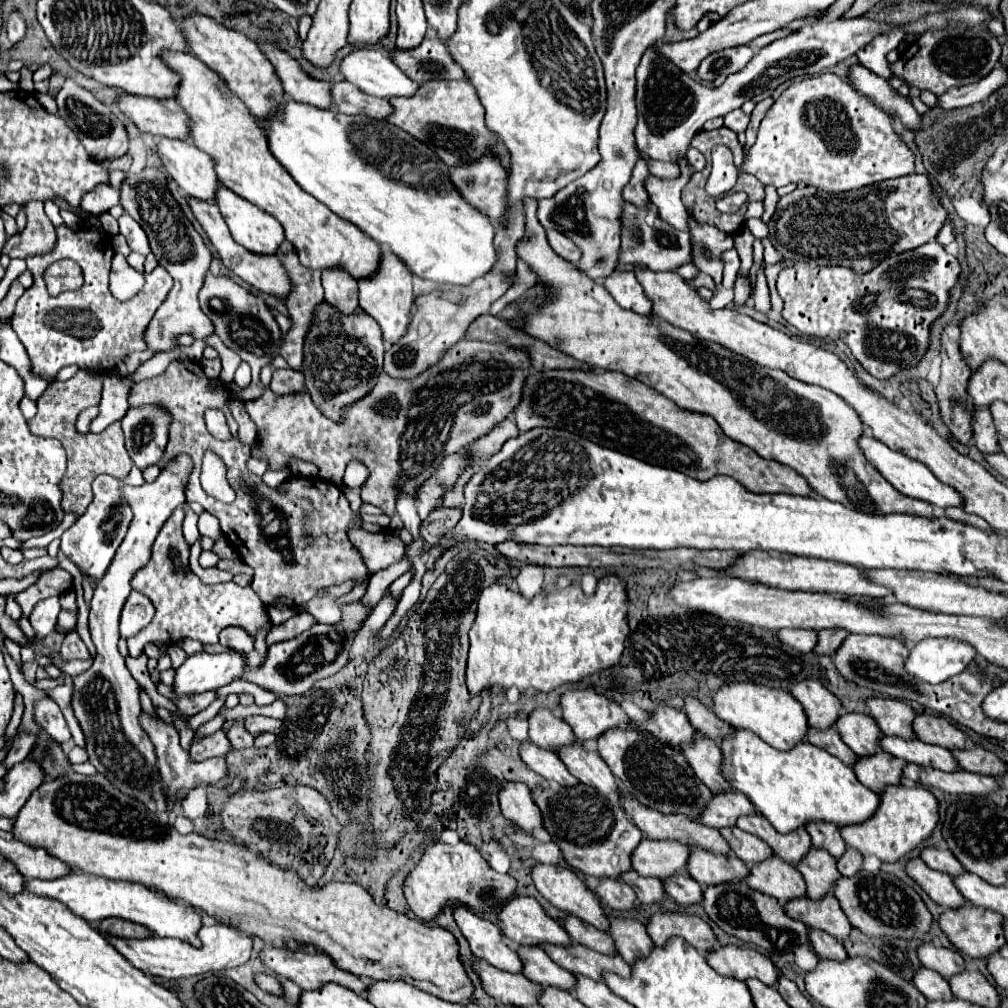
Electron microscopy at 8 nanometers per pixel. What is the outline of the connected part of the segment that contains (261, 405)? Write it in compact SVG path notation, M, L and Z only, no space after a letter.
M460 340L436 366L424 370L416 380L396 380L388 374L380 374L376 388L356 404L342 408L342 420L338 422L328 420L328 416L316 408L314 400L310 400L308 392L278 396L266 386L260 398L244 400L244 408L258 428L258 436L252 446L252 458L264 458L268 462L268 470L288 468L292 460L312 462L320 470L320 478L328 482L340 480L346 464L356 460L368 468L368 478L360 488L362 502L382 508L386 516L394 516L400 492L408 492L408 496L416 500L416 488L420 488L420 484L424 484L424 480L436 472L444 456L450 456L452 452L458 452L476 438L484 436L484 432L490 432L514 410L514 406L520 402L520 390L528 368L528 356L522 350L510 348L506 344Z

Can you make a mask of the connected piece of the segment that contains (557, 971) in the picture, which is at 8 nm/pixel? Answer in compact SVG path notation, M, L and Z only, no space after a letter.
M516 948L524 964L524 976L542 986L556 986L568 992L576 990L576 976L560 968L542 948Z

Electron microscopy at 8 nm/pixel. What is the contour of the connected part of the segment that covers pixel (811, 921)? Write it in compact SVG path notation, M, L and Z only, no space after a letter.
M826 896L820 902L814 902L810 898L796 898L784 906L786 914L794 920L804 922L808 928L818 928L834 936L836 940L844 940L850 936L852 926L848 924L848 918L844 916L838 900L834 896Z

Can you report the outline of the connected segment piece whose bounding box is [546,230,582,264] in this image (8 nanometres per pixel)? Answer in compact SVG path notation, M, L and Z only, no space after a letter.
M546 230L546 234L548 234L548 244L552 246L552 250L558 256L562 256L564 260L568 260L572 264L576 264L580 260L580 256L582 256L580 248L572 240L568 240L562 232L558 232L558 230Z

